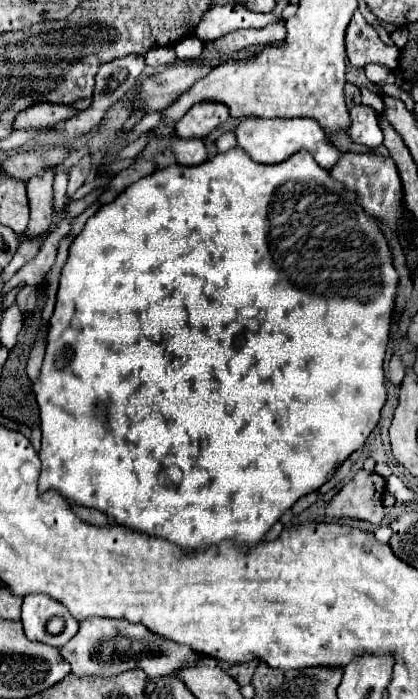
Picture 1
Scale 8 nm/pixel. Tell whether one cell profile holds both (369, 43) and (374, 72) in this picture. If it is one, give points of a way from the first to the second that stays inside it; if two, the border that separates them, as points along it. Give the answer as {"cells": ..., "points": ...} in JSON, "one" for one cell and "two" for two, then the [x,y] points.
{"cells":"two","points":[[364,68],[369,63],[378,63],[379,65],[384,65],[385,67],[388,67],[392,72]]}

